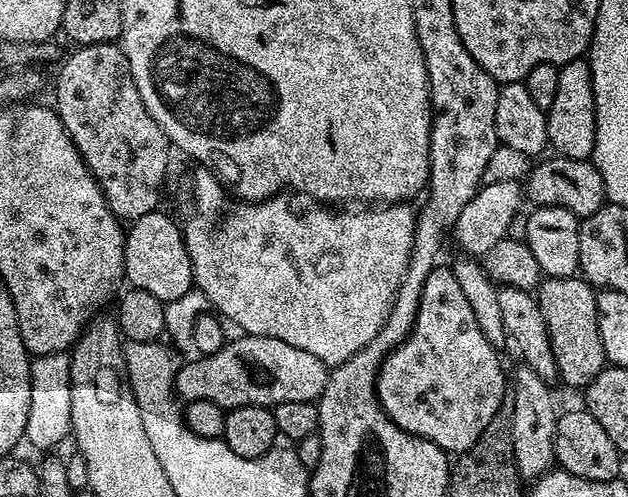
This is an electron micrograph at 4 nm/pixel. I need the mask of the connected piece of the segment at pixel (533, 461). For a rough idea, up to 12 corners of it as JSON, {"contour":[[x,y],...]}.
{"contour":[[522,363],[514,373],[512,442],[521,478],[555,462],[549,382]]}

